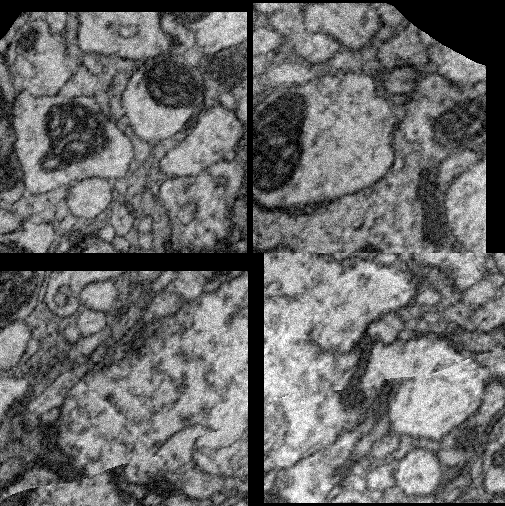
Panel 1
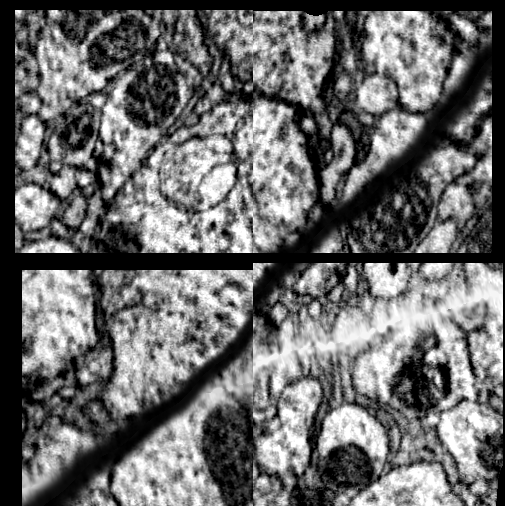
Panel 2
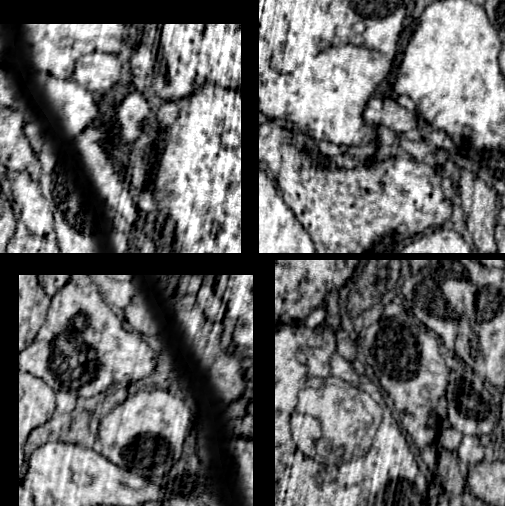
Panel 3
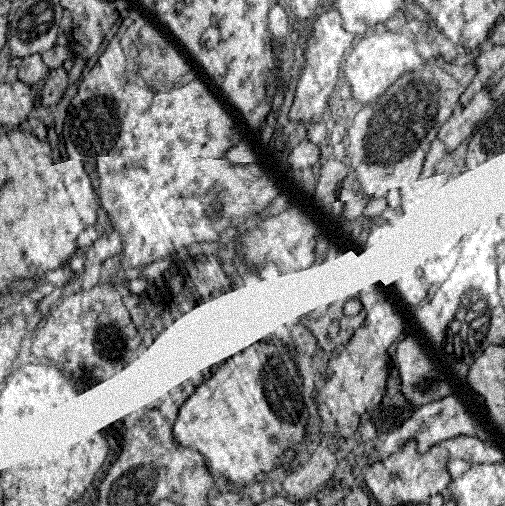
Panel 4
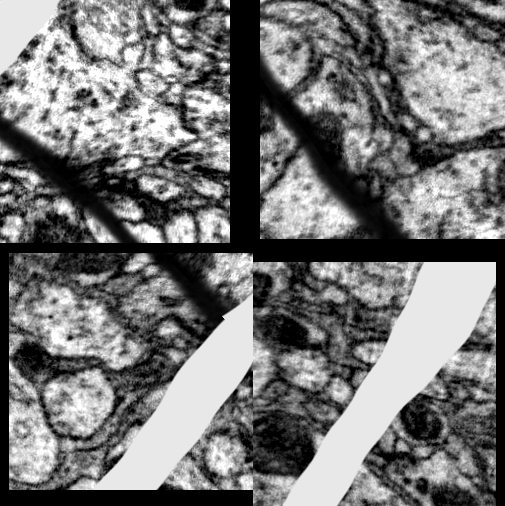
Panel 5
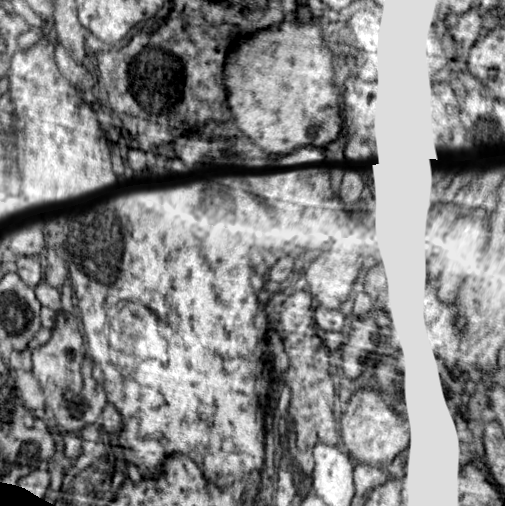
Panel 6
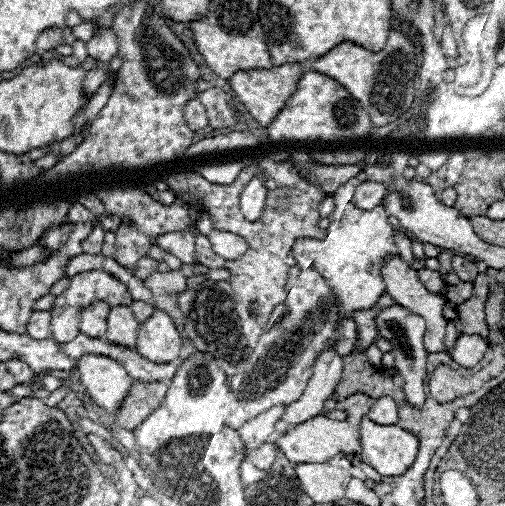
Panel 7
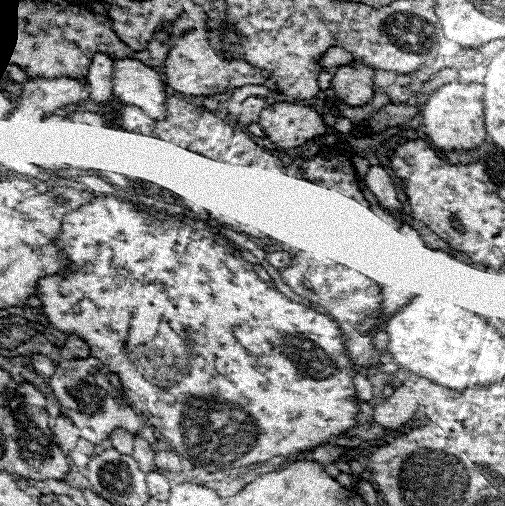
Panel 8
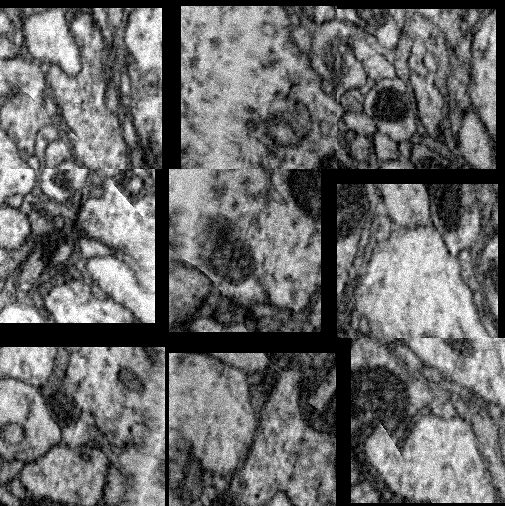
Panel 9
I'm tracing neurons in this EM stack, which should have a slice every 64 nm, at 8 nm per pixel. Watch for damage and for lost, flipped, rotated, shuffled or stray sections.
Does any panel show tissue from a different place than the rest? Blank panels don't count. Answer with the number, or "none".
7

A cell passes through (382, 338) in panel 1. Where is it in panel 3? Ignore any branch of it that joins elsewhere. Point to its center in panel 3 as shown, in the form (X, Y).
(383, 112)

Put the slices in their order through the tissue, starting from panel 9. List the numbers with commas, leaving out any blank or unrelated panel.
9, 8, 6, 5, 4, 3, 2, 1

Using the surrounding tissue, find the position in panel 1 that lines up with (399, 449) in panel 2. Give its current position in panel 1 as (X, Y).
(115, 76)

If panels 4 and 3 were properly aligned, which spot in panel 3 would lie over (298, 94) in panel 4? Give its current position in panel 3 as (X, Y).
(124, 192)

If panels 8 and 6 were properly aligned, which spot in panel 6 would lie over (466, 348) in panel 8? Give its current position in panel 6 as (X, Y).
(293, 76)

